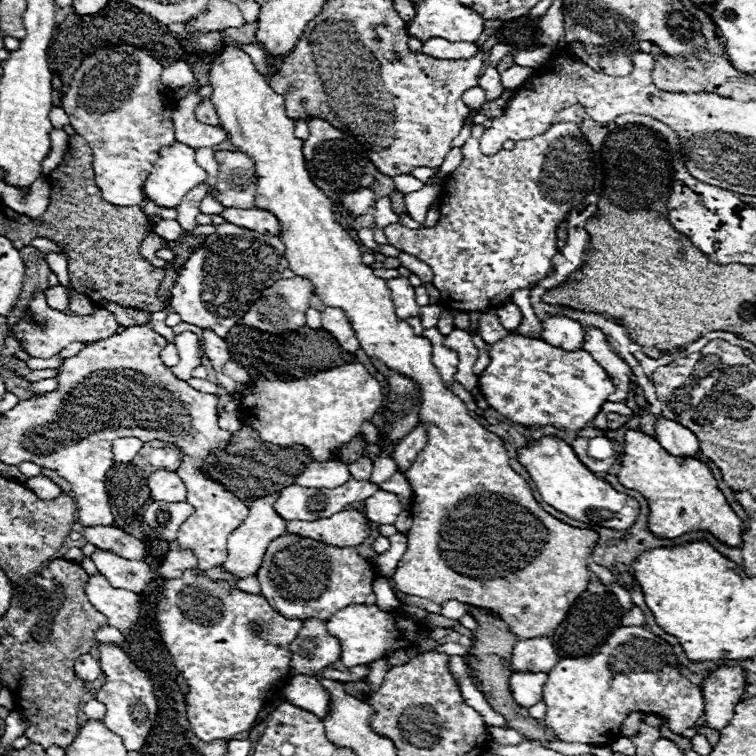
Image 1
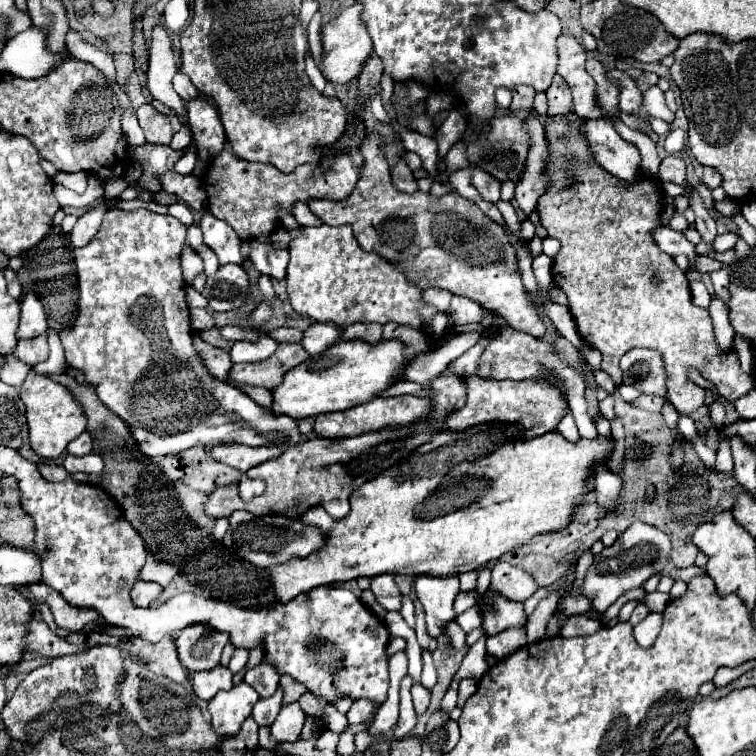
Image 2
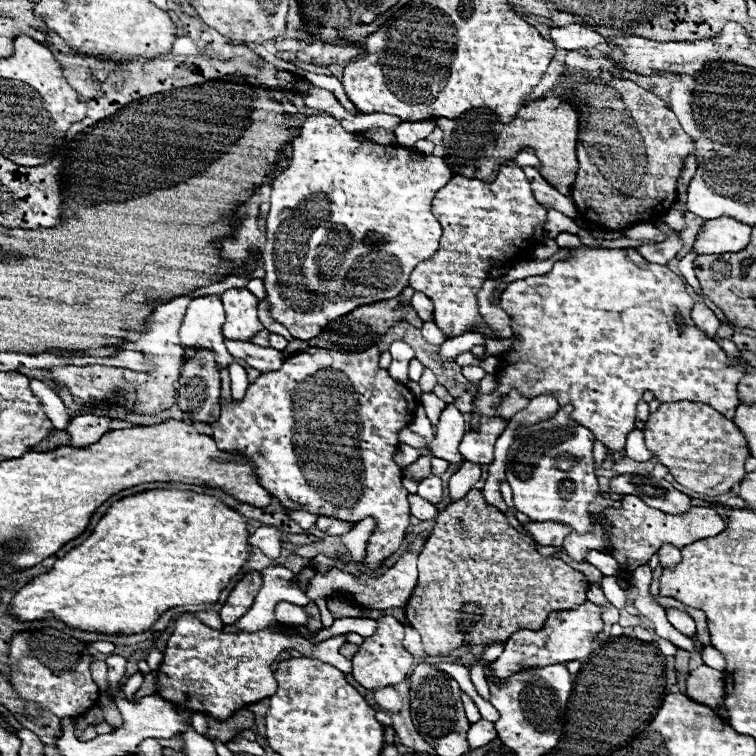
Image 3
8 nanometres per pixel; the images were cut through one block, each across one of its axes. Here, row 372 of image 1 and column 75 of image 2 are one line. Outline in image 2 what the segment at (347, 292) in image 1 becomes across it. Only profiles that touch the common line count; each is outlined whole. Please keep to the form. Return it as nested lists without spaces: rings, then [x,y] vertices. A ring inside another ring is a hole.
[[[30,372],[20,386],[20,398],[26,406],[30,448],[42,458],[58,458],[66,452],[66,446],[86,430],[86,416],[80,402],[70,394],[68,388],[52,382],[46,376]]]

